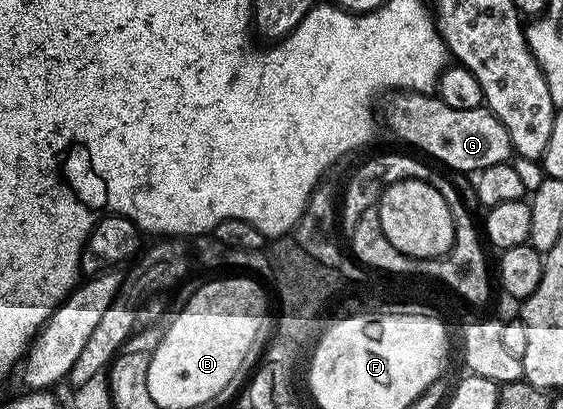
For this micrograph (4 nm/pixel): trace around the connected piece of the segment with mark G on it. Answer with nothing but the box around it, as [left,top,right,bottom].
[381,91,511,173]

